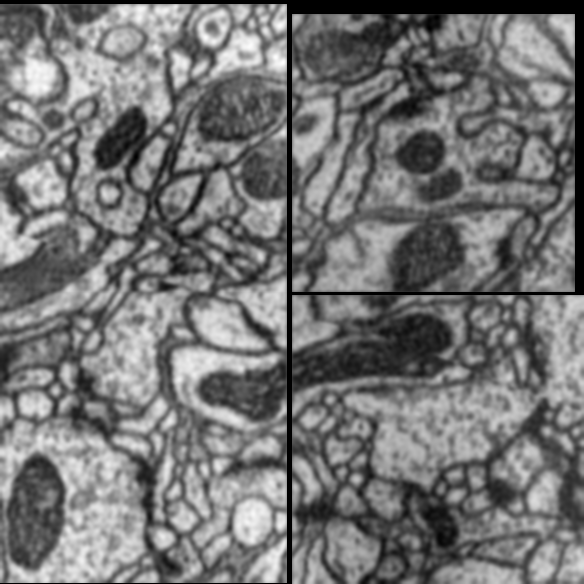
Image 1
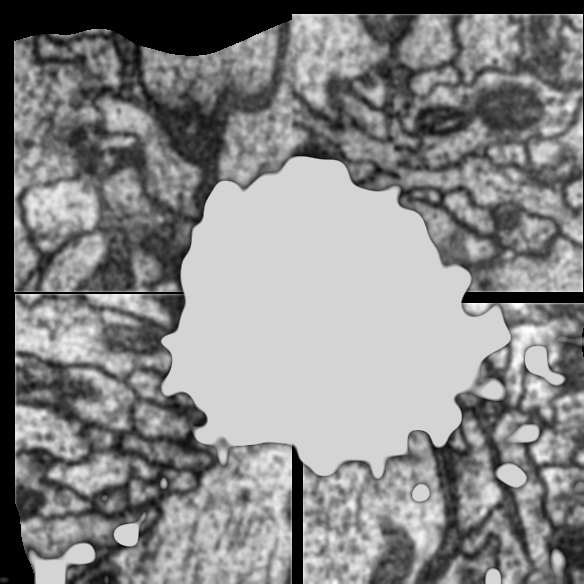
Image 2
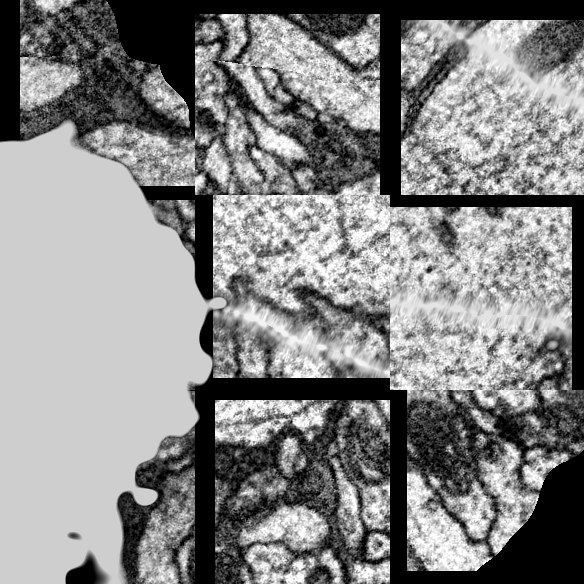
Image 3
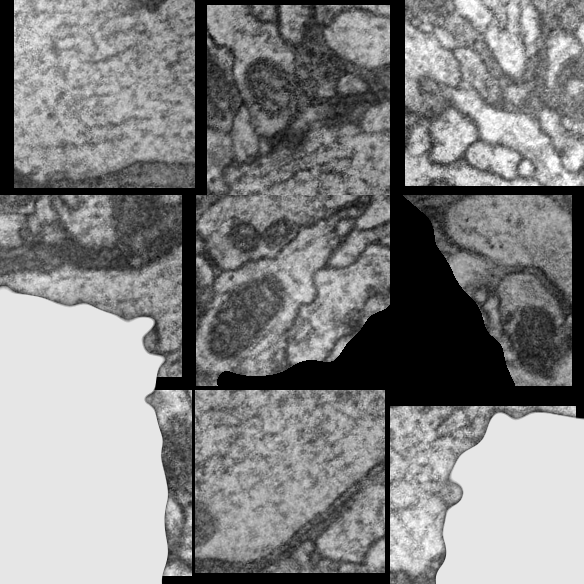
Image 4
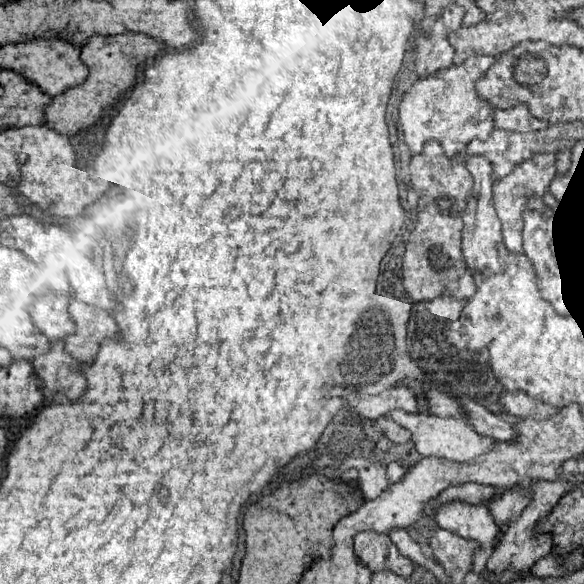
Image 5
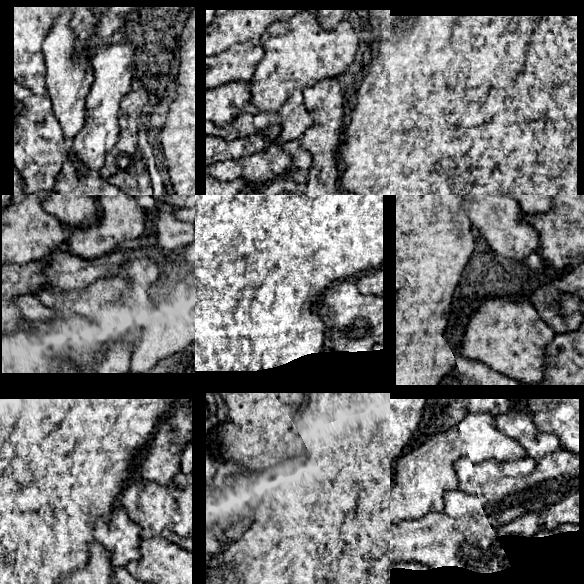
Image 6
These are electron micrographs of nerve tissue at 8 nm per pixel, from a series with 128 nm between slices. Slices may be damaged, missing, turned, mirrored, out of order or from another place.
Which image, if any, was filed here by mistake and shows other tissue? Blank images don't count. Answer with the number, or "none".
1

